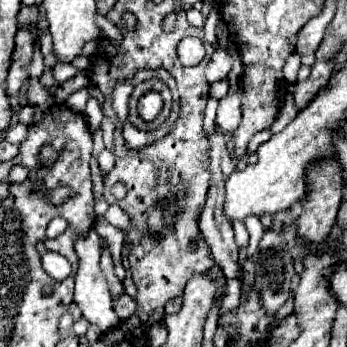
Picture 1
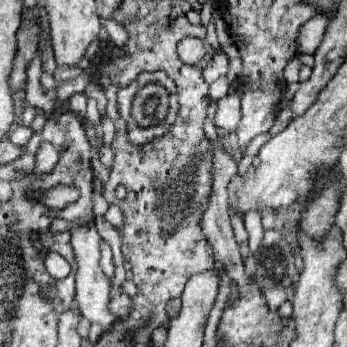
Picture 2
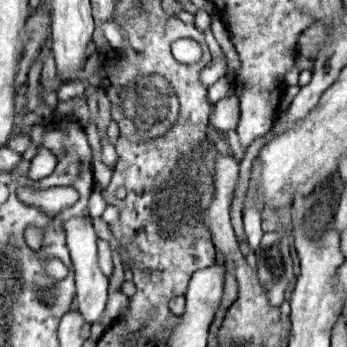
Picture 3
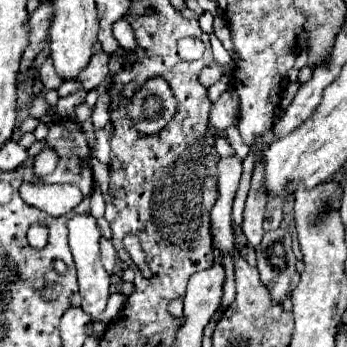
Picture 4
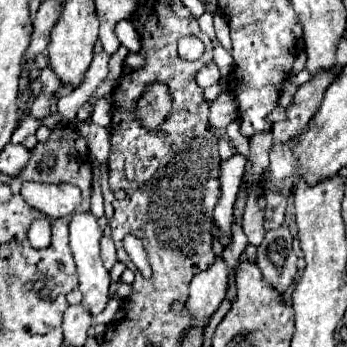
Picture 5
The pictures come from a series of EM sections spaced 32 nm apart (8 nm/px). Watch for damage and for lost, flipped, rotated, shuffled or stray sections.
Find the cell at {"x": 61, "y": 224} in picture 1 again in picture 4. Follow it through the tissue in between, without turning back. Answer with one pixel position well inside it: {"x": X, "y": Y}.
{"x": 94, "y": 282}

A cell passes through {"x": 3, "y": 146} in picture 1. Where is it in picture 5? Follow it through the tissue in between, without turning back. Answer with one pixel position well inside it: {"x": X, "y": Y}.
{"x": 12, "y": 160}

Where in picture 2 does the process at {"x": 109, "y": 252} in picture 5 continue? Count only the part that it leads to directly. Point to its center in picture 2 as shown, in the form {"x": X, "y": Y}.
{"x": 107, "y": 263}

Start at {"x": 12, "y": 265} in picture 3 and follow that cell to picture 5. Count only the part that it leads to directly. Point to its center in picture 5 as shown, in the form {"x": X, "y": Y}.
{"x": 13, "y": 326}

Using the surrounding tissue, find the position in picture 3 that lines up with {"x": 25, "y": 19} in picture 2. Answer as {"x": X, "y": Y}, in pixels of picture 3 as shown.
{"x": 29, "y": 16}

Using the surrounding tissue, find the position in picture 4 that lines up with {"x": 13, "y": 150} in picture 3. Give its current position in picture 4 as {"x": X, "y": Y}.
{"x": 17, "y": 144}

